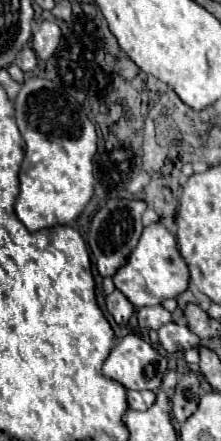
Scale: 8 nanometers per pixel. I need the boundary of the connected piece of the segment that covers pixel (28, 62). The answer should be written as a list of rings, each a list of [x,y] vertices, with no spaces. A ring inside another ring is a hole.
[[[27,46],[27,50],[23,50],[23,54],[19,54],[17,66],[19,66],[23,72],[31,72],[31,70],[37,66],[37,56],[35,56],[35,52],[31,50],[31,46]]]

